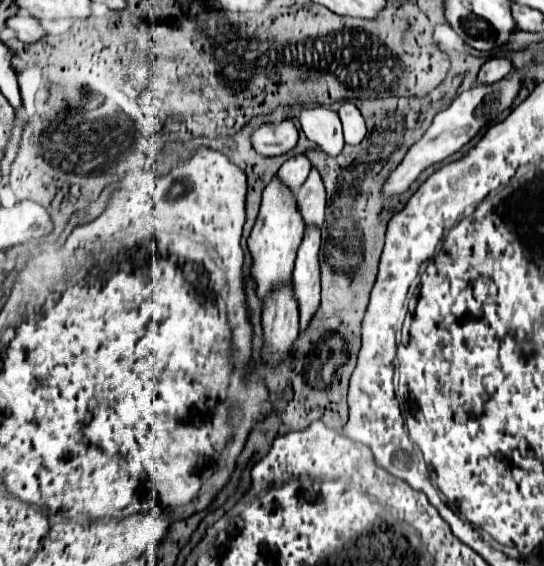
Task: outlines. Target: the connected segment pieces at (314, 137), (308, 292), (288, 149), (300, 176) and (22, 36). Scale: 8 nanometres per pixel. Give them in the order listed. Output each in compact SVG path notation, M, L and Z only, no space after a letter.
M302 105L300 109L300 125L306 137L316 143L322 151L336 155L342 153L344 137L342 137L342 125L336 111L322 107L322 105Z
M306 227L292 273L294 295L300 305L300 331L304 333L320 305L320 229Z
M284 119L278 125L274 123L260 125L250 135L252 147L266 157L292 153L292 149L296 147L296 139L298 139L298 129L294 127L292 119Z
M300 153L300 155L292 155L288 157L278 175L282 177L282 181L292 189L292 191L298 191L298 187L304 183L304 179L308 177L308 171L310 171L310 159L306 157L306 153Z
M16 13L12 17L6 19L6 27L16 31L16 37L22 41L22 43L34 43L34 41L40 41L44 37L44 29L38 25L38 21L26 13Z

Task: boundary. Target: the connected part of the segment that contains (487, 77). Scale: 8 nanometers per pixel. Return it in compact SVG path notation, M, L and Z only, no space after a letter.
M504 55L492 57L482 65L482 69L478 73L478 83L490 83L492 85L492 83L500 81L510 69L512 69L512 61L508 57L504 57Z

